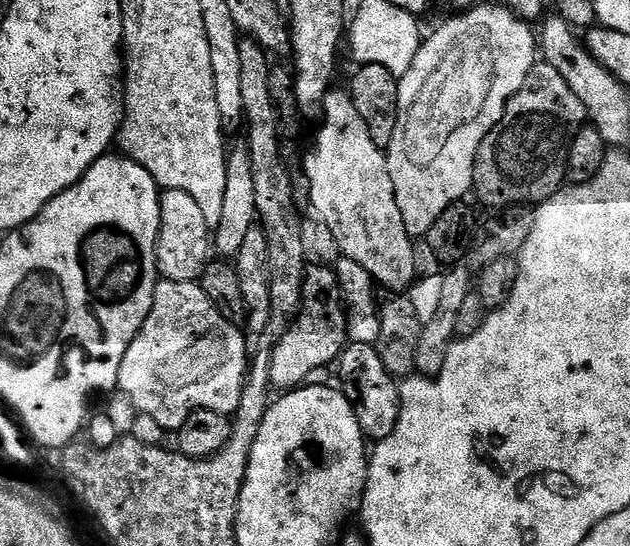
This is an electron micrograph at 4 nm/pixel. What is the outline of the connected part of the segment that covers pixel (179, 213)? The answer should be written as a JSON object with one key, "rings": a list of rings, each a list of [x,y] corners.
{"rings":[[[181,189],[163,191],[159,196],[159,204],[161,205],[161,225],[159,226],[159,240],[155,246],[155,264],[159,266],[160,276],[174,283],[196,282],[209,262],[207,254],[211,255],[213,251],[213,228],[205,221],[205,216],[201,213],[197,201],[193,201],[189,193],[181,193]]]}

